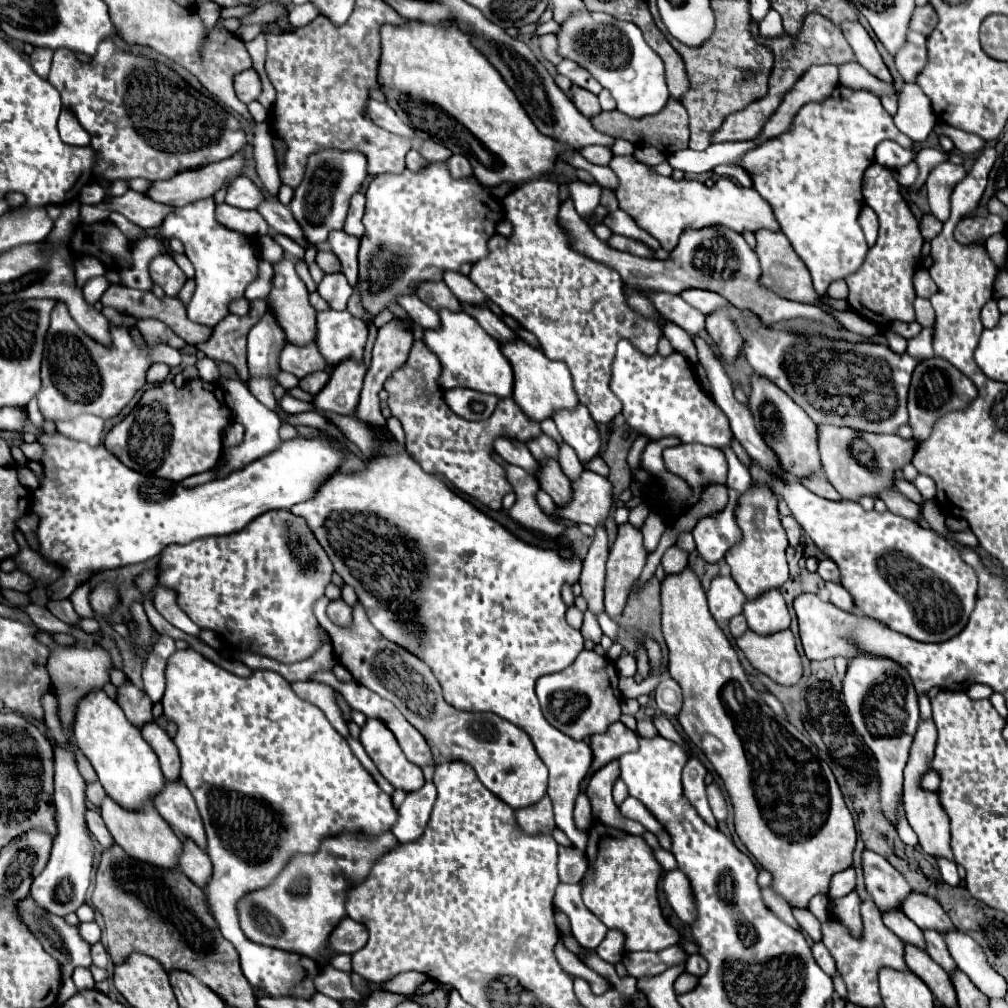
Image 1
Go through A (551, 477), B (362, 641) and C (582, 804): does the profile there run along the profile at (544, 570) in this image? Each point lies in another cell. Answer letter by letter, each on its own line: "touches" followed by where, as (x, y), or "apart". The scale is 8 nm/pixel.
A: apart
B: touches (452, 705)
C: touches (572, 815)

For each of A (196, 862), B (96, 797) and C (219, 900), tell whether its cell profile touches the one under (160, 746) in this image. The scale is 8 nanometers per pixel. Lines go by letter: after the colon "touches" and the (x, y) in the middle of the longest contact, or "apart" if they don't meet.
A: apart
B: apart
C: touches (179, 757)

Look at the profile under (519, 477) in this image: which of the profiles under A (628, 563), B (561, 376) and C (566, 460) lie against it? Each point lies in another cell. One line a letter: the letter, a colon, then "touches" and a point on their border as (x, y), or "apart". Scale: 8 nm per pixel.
A: apart
B: apart
C: apart

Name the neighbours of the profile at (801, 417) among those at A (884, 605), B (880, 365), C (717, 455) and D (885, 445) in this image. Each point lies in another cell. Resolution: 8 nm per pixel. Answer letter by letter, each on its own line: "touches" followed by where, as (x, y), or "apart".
A: touches (791, 476)
B: touches (789, 397)
C: apart
D: touches (819, 450)

